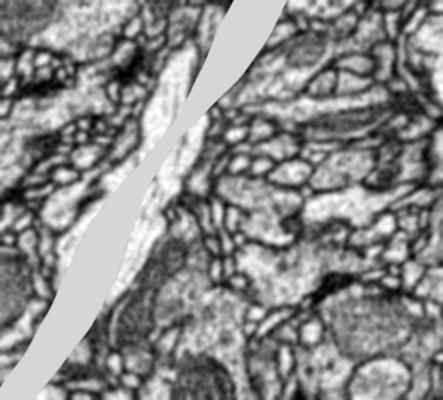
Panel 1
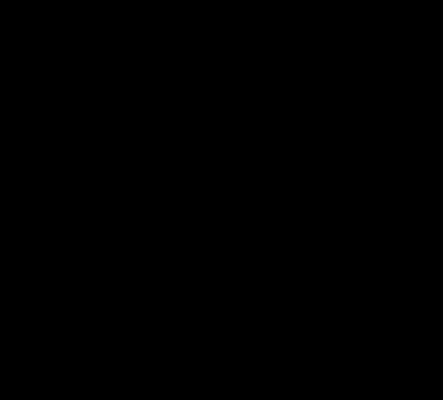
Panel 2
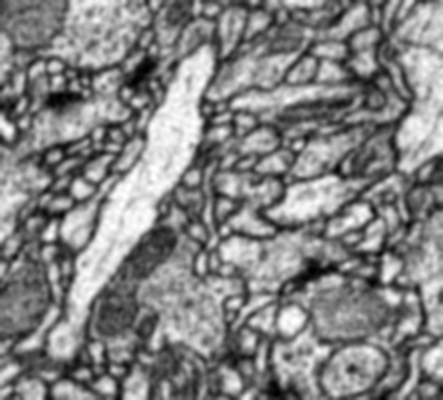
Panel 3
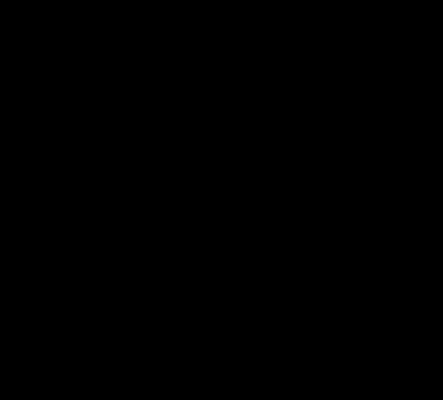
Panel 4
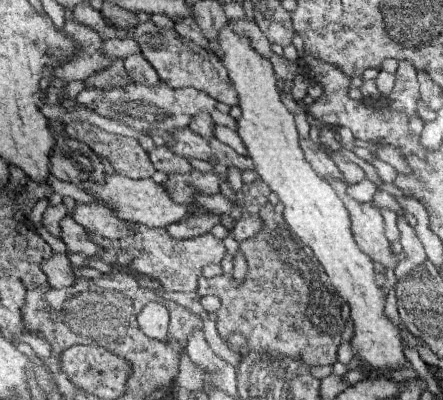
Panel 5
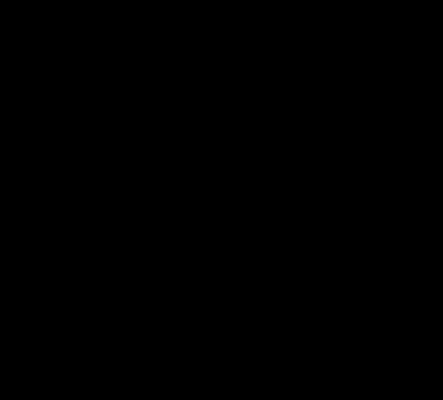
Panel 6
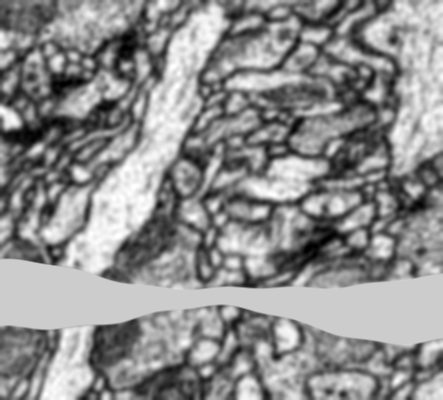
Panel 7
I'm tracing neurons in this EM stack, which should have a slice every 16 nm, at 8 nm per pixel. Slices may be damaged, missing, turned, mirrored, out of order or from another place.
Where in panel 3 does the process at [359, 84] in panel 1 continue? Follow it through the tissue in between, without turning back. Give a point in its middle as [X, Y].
[330, 72]

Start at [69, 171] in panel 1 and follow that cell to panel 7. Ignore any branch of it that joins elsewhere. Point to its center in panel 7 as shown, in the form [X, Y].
[80, 175]

